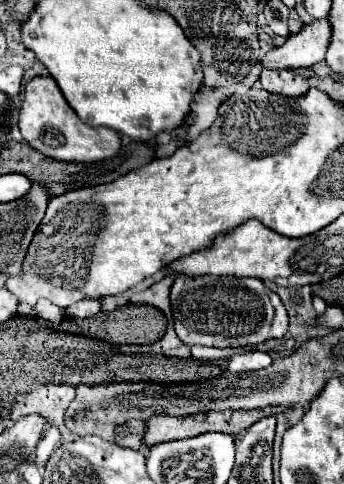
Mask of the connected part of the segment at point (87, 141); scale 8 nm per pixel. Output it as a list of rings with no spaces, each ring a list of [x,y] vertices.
[[[33,77],[25,85],[21,115],[19,115],[19,129],[23,139],[31,147],[59,161],[97,163],[97,161],[115,157],[121,149],[121,137],[117,131],[111,131],[109,127],[99,127],[99,129],[89,127],[75,115],[75,111],[65,101],[53,77]]]

